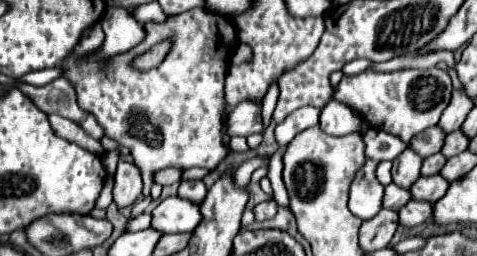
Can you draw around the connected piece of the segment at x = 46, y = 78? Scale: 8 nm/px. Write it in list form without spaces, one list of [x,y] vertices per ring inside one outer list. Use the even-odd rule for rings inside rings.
[[[53,67],[53,69],[45,69],[45,71],[33,71],[29,75],[25,75],[21,81],[27,81],[31,85],[47,85],[53,79],[57,79],[61,75],[61,67]]]

